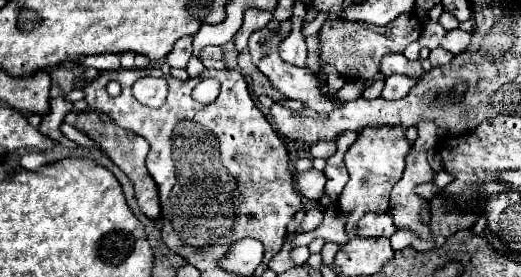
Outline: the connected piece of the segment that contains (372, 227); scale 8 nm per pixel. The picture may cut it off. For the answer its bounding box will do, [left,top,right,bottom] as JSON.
[359,212,395,238]

